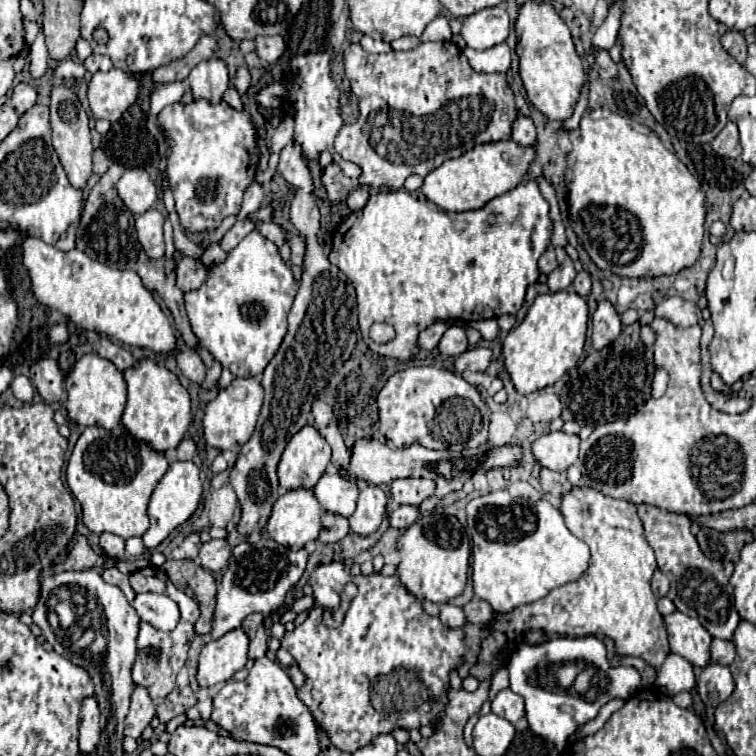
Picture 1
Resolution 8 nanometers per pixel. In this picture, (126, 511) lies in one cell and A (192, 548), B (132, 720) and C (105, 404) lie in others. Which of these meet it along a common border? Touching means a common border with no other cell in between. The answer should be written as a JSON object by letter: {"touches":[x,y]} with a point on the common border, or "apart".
{"A":"apart","B":"apart","C":{"touches":[101,426]}}

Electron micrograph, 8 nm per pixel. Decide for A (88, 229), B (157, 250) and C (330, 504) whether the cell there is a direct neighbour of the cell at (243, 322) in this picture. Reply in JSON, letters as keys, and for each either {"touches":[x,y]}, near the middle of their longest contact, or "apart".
{"A":{"touches":[188,320]},"B":"apart","C":"apart"}

